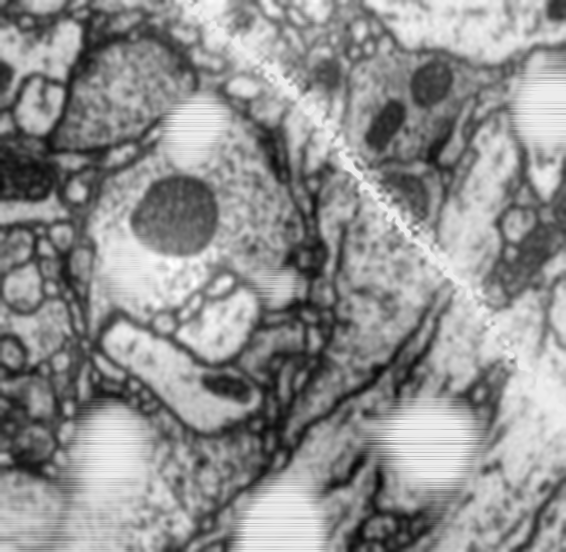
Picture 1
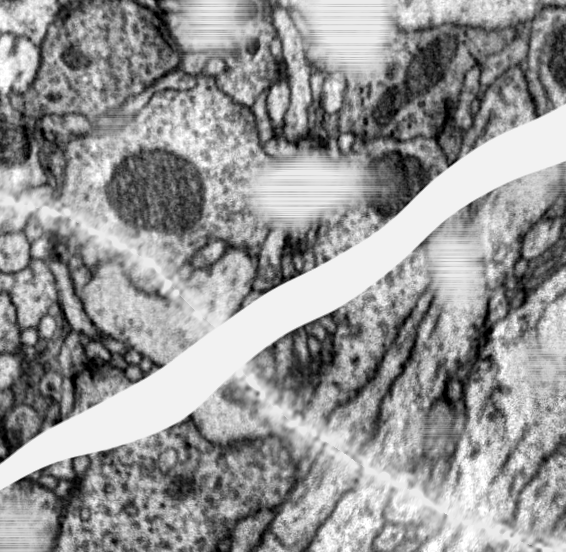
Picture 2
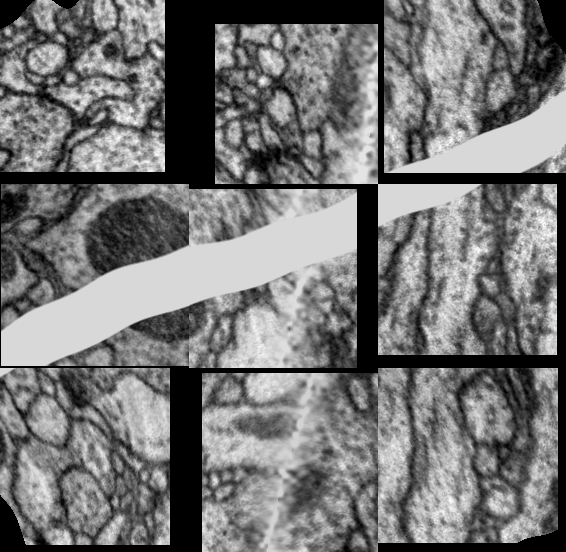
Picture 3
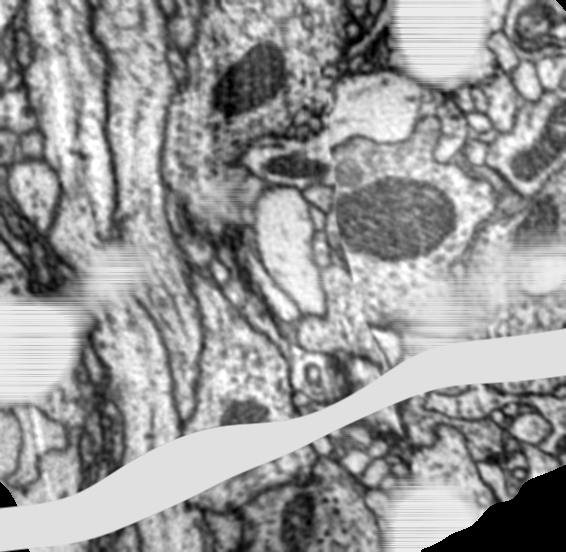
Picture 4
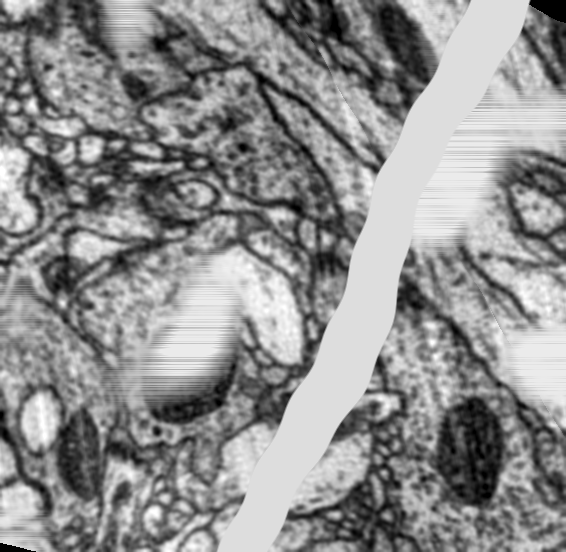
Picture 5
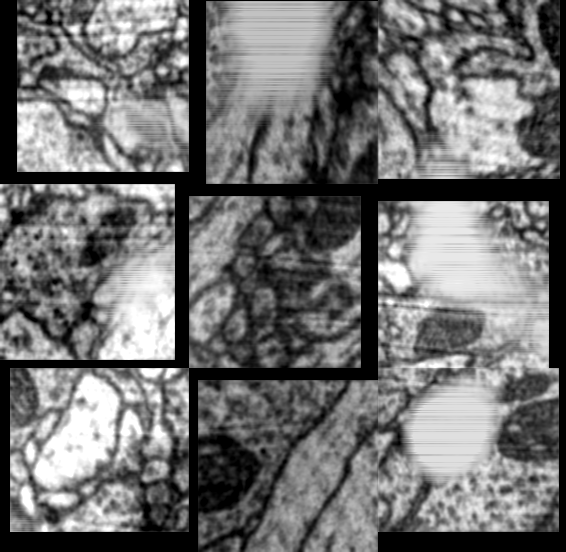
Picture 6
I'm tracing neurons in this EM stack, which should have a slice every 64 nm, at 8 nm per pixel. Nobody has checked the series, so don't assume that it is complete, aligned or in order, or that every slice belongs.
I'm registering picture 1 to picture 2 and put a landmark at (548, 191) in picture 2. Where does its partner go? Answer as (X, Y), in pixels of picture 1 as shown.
(519, 174)

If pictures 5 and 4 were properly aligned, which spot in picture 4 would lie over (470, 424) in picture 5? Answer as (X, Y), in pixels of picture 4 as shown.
(227, 100)

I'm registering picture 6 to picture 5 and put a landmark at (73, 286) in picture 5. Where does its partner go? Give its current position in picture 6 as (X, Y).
(49, 89)

